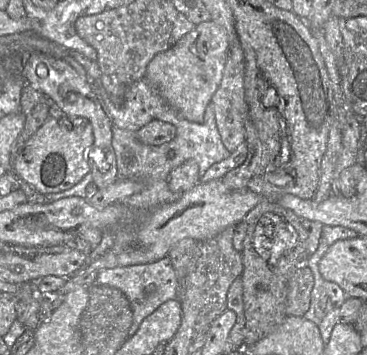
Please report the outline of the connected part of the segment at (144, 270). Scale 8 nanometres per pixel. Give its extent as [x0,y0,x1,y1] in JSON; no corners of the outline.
[95,256,179,337]

